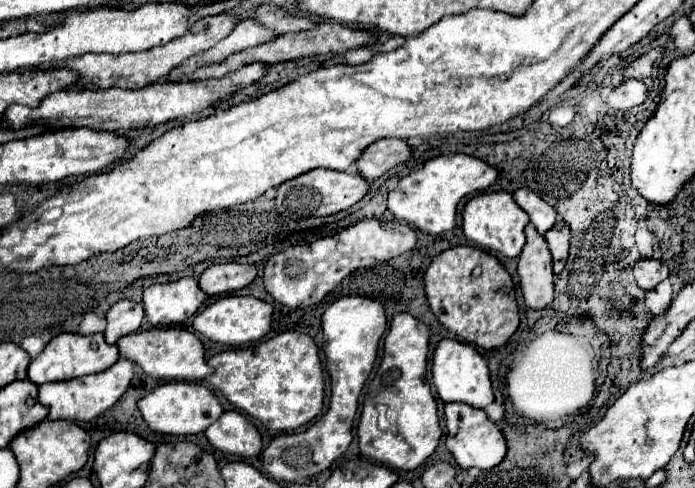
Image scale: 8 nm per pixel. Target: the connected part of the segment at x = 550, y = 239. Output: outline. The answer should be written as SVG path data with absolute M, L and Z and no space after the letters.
M557 222L547 234L545 234L545 240L549 244L549 250L553 254L553 272L559 274L567 262L567 256L569 256L569 226L565 222Z

